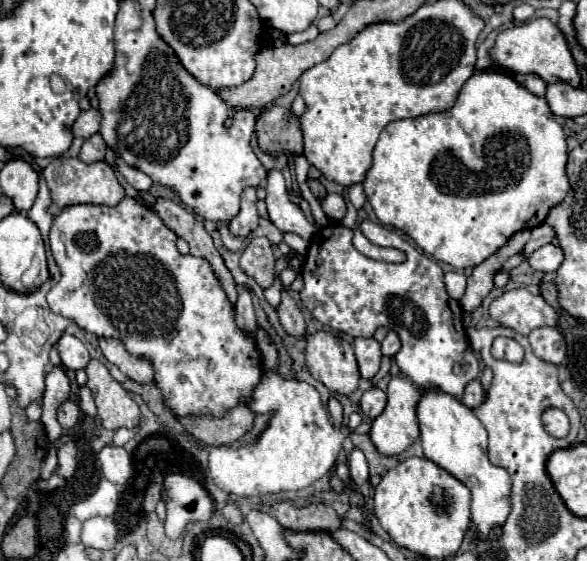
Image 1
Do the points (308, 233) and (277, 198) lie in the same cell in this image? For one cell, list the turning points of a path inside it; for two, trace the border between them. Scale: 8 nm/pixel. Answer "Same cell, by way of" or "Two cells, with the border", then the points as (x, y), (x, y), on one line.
Same cell, by way of (291, 217)

